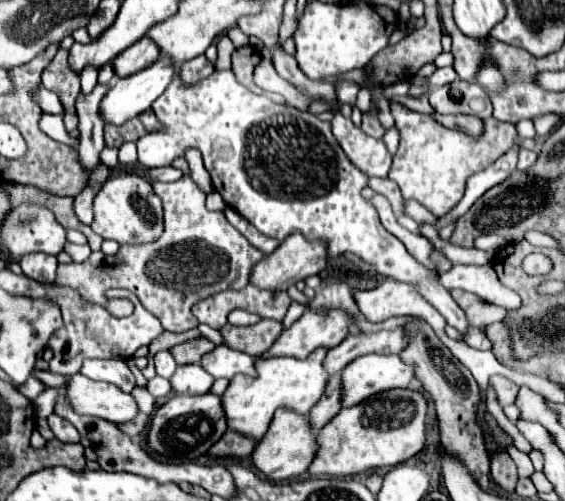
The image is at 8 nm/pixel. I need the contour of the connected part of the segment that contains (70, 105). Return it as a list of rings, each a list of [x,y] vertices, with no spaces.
[[[59,50],[51,64],[45,68],[41,76],[41,84],[47,90],[53,90],[61,104],[63,104],[63,122],[67,132],[77,128],[77,112],[75,112],[75,98],[79,94],[79,76],[69,70],[67,64],[67,50]]]

